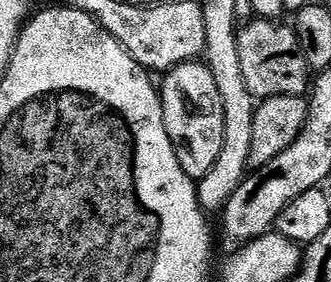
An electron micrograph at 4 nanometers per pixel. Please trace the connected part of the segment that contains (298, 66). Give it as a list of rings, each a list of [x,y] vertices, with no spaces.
[[[254,17],[238,28],[239,52],[241,53],[241,73],[251,98],[262,101],[269,97],[289,97],[290,95],[306,96],[309,91],[309,68],[299,48],[294,26],[283,24],[283,21],[272,21]]]

